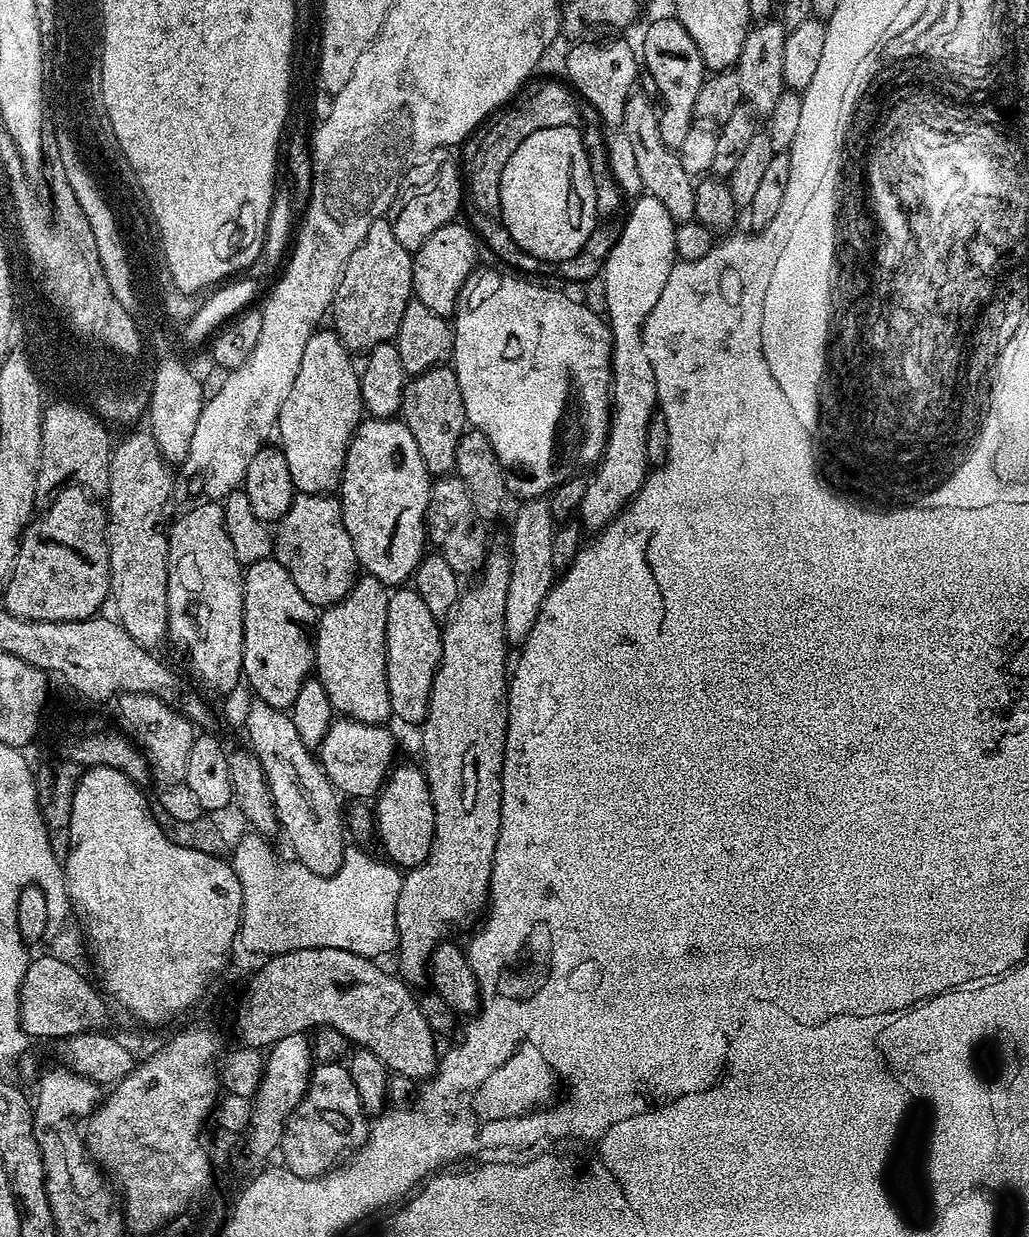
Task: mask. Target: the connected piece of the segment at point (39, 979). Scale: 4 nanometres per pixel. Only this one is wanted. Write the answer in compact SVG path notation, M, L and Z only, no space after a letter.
M40 954L37 960L35 957L29 963L20 983L20 1025L29 1038L41 1036L44 1040L56 1042L66 1036L105 1027L109 1001L105 993L95 983L92 985L82 973L80 968L47 954Z

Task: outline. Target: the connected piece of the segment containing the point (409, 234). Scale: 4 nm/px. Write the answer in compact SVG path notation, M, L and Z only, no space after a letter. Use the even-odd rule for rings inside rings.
M448 150L431 152L423 161L409 167L405 172L398 202L390 209L390 223L394 238L402 242L408 252L415 253L417 248L442 226L457 219L456 211L462 208L462 168Z

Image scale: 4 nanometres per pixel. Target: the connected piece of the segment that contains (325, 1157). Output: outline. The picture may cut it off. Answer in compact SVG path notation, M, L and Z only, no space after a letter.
M340 1062L317 1063L302 1102L284 1127L278 1149L279 1155L284 1155L283 1167L295 1176L324 1175L337 1163L336 1155L343 1148L355 1150L368 1139L370 1124L364 1119L366 1113L347 1067Z

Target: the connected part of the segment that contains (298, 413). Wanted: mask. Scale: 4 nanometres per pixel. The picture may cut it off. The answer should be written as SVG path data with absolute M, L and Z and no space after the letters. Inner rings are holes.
M317 330L302 350L302 366L298 378L280 407L278 447L290 466L290 478L297 493L332 494L340 487L344 473L346 450L360 425L364 403L360 397L358 368L352 365L349 349L335 331Z

